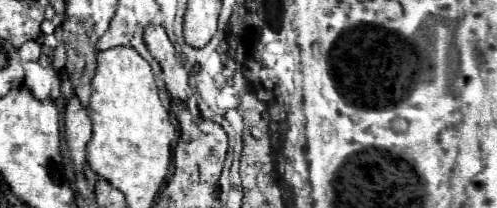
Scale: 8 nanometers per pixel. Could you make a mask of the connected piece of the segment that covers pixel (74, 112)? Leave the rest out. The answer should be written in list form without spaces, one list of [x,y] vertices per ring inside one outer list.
[[[75,93],[71,95],[65,107],[65,139],[69,145],[71,163],[75,171],[81,173],[85,165],[85,147],[91,139],[91,119]]]

